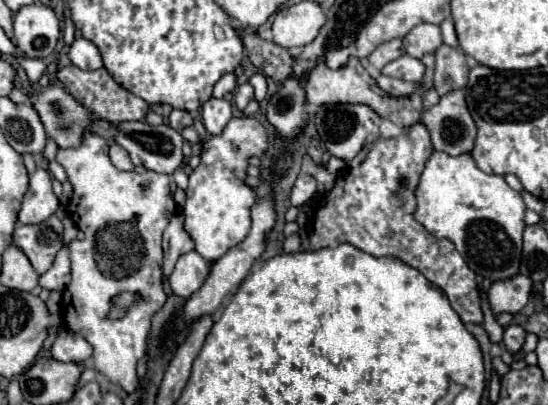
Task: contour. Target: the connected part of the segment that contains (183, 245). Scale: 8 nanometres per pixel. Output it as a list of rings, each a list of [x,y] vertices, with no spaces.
[[[178,213],[178,215],[172,217],[170,225],[164,231],[164,267],[162,267],[162,281],[170,277],[170,273],[174,271],[174,265],[176,265],[178,257],[194,249],[194,243],[188,237],[188,233],[184,233],[184,227],[182,225],[184,225],[184,217]]]

